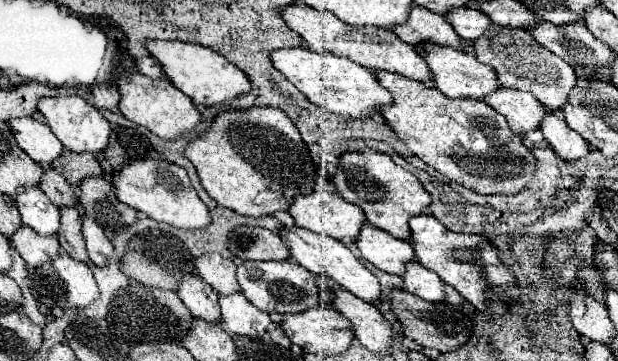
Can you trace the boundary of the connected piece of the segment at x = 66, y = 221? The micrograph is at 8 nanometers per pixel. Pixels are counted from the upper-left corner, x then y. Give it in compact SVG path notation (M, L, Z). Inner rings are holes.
M59 207L59 215L61 215L61 227L57 231L57 241L59 245L71 253L75 259L85 261L89 265L93 265L87 257L87 249L83 245L83 235L79 229L79 213L73 207Z

